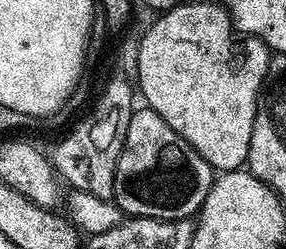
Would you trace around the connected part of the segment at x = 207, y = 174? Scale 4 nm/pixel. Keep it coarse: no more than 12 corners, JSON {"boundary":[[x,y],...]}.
{"boundary":[[131,113],[113,199],[185,220],[216,173],[161,114]]}

